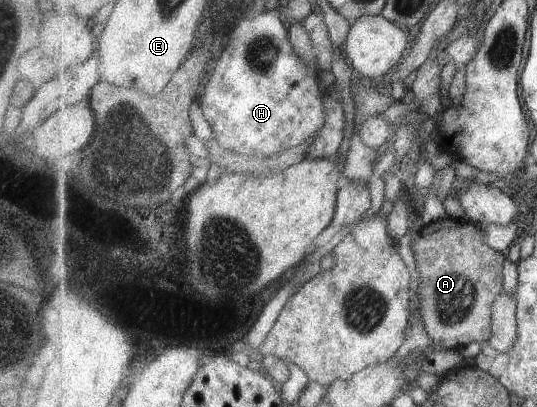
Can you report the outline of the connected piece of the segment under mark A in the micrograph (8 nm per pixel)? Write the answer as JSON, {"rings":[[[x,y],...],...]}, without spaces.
{"rings":[[[448,216],[424,226],[412,236],[410,245],[420,275],[417,289],[419,317],[435,348],[458,351],[469,343],[485,345],[489,342],[492,337],[492,316],[495,305],[504,291],[506,253],[488,245],[481,231]]]}

